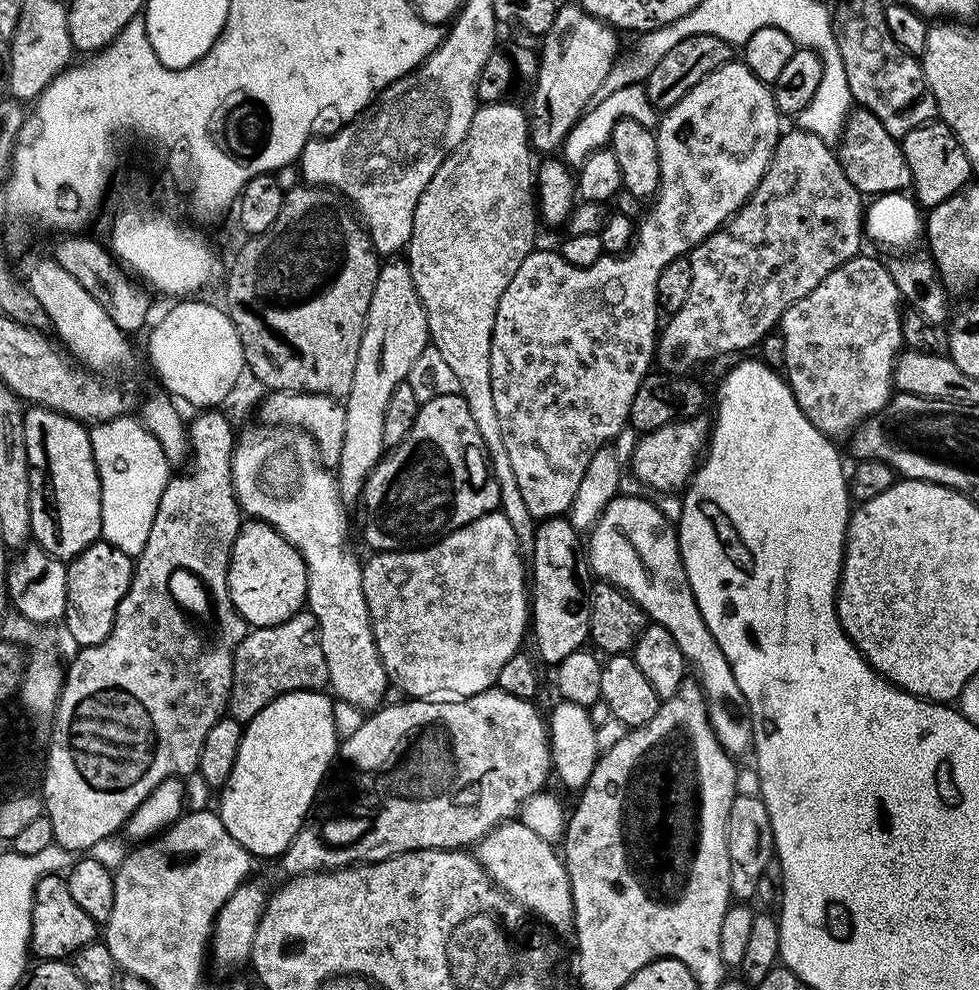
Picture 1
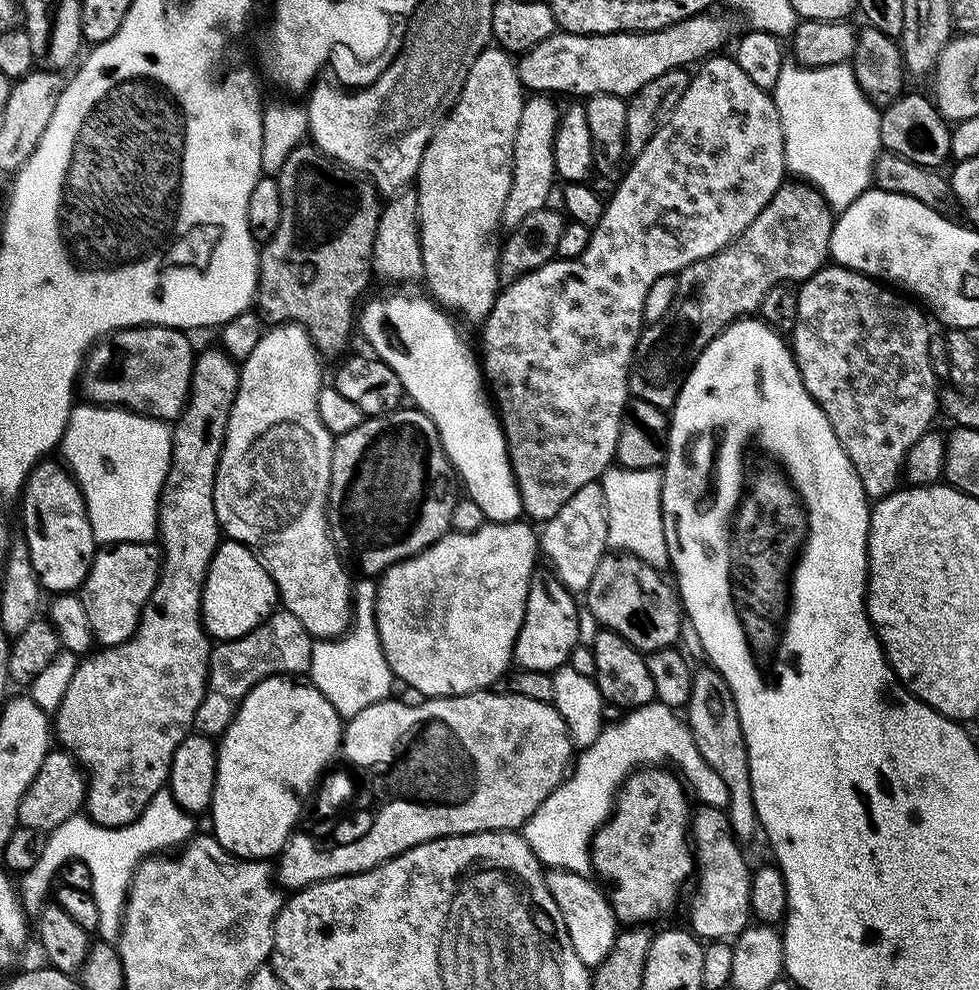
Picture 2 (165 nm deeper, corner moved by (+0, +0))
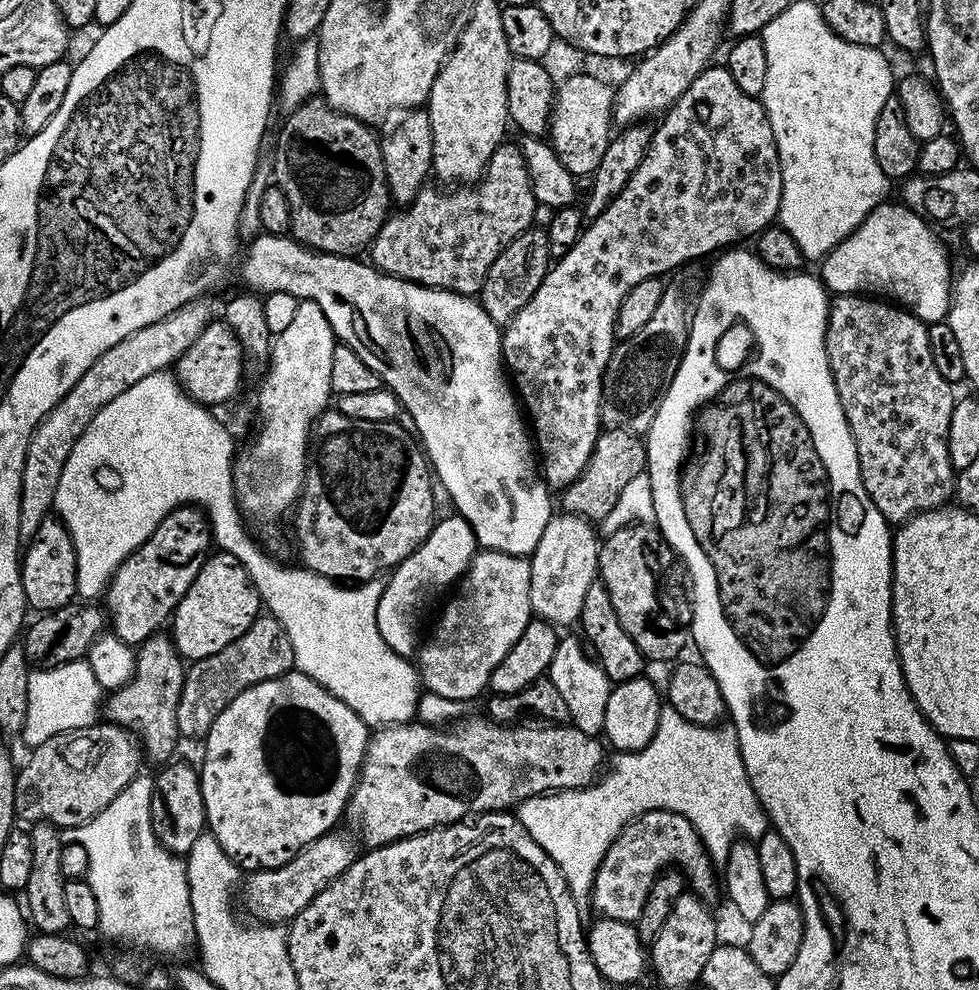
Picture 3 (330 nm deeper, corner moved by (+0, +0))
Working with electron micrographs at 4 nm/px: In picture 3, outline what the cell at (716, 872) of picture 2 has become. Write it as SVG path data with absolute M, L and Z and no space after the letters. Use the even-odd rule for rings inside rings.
M661 808L643 812L621 830L620 837L610 846L610 850L606 850L596 871L590 904L600 911L599 915L605 920L635 922L638 914L642 914L642 902L646 902L650 886L669 865L690 878L690 888L695 895L705 902L712 902L716 888L718 892L718 872L712 869L714 861L704 849L702 838L692 823L682 814Z

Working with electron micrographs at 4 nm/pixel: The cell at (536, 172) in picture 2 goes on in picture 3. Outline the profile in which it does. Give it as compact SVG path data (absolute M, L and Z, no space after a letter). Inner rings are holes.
M505 142L494 150L484 175L475 186L456 186L449 192L452 192L449 196L440 196L438 189L425 186L412 199L411 204L396 210L400 212L393 211L372 239L370 263L381 272L403 280L412 280L427 288L441 288L460 296L475 297L490 266L494 266L494 258L498 258L498 254L502 254L505 246L518 238L518 234L533 227L535 220L532 219L536 216L538 205L528 167L524 164L524 155L515 143Z

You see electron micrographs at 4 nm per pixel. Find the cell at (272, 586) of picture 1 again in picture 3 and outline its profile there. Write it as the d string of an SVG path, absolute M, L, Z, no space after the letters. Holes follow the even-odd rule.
M223 550L213 551L204 561L202 570L198 570L182 602L178 602L172 611L172 644L185 661L210 658L210 654L218 654L222 646L230 646L238 634L246 634L261 612L260 595L254 590L242 562L238 562L234 554L226 554Z

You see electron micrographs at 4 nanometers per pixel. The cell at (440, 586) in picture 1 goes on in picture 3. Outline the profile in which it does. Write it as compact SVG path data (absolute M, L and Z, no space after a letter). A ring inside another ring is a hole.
M477 551L476 557L472 559L448 598L448 605L441 610L432 633L429 636L427 633L426 639L418 648L420 683L427 691L442 694L442 698L471 702L480 691L488 688L488 679L490 674L494 674L494 666L498 666L498 662L502 662L502 658L510 654L514 642L522 638L522 630L526 630L528 621L533 619L530 563L525 557L511 556L505 552Z

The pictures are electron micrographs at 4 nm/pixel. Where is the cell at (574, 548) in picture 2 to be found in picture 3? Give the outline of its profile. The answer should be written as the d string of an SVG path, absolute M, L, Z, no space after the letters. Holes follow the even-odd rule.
M556 514L542 530L538 546L530 557L530 602L532 611L553 626L575 625L580 618L582 598L598 578L600 544L598 532L581 516Z

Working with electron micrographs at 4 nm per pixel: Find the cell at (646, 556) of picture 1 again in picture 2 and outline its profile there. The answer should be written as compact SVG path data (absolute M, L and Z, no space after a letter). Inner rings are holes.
M711 666L703 667L697 667L692 678L692 689L686 705L686 723L702 758L711 766L714 774L722 778L726 793L726 811L733 834L737 840L747 842L758 832L758 821L752 797L748 751L740 729L738 710L730 686L722 678L722 674Z

